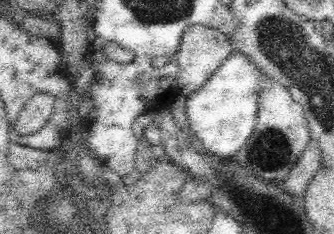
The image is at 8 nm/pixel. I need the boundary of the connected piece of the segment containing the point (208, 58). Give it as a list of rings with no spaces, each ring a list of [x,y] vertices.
[[[195,24],[186,27],[174,55],[174,62],[178,65],[178,84],[180,93],[186,96],[195,93],[195,91],[211,77],[211,74],[221,65],[221,62],[225,58],[228,58],[233,52],[234,49],[230,46],[228,37],[220,29],[211,28],[205,24]]]

